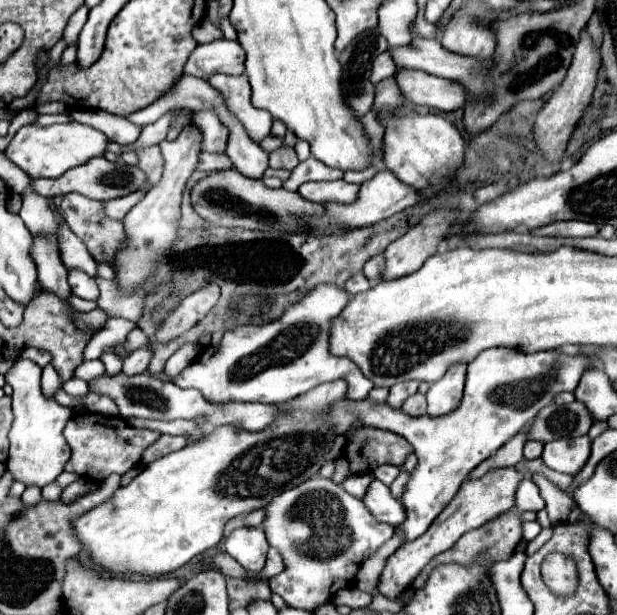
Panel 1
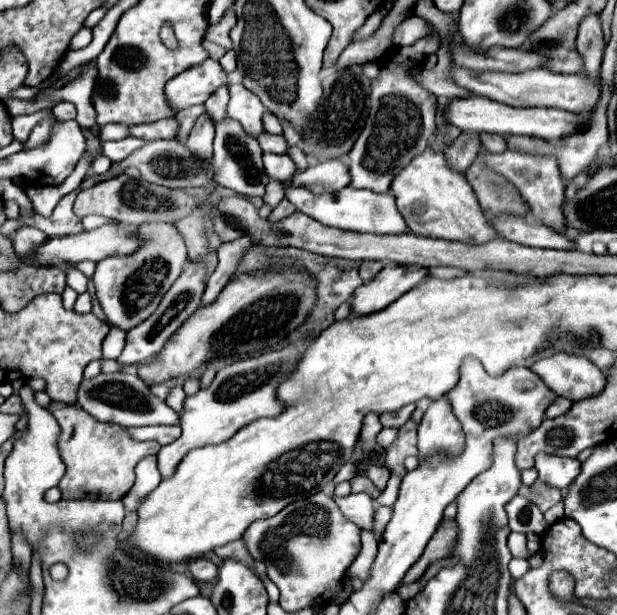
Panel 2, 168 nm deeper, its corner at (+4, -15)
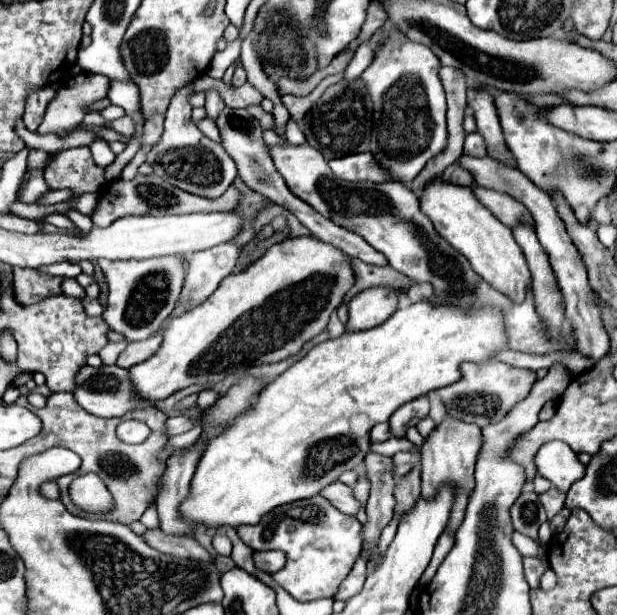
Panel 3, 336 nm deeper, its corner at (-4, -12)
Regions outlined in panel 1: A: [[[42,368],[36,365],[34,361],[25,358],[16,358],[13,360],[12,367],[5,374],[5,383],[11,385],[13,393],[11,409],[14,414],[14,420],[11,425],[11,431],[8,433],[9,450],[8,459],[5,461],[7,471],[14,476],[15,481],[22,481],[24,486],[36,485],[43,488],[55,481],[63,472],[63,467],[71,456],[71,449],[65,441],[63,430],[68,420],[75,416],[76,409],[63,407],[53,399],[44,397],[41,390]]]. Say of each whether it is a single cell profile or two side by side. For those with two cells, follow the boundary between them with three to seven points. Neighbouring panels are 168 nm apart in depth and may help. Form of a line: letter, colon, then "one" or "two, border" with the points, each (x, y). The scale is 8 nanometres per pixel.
A: one

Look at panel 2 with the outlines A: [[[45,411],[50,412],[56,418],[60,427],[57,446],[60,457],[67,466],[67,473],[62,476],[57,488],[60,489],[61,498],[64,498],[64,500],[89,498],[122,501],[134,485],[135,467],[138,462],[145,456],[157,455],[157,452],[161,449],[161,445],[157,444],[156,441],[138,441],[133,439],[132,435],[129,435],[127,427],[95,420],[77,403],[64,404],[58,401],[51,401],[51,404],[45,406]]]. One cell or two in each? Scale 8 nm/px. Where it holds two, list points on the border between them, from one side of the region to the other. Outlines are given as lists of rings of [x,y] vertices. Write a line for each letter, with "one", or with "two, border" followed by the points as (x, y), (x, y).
A: one

